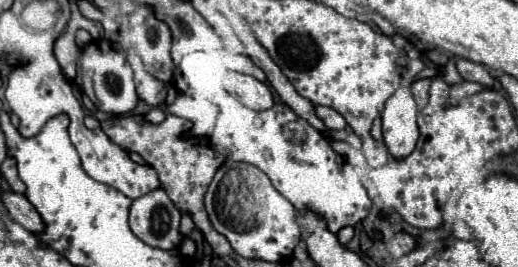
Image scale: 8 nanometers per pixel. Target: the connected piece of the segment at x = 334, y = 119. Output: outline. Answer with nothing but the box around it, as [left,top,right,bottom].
[315,107,345,129]

